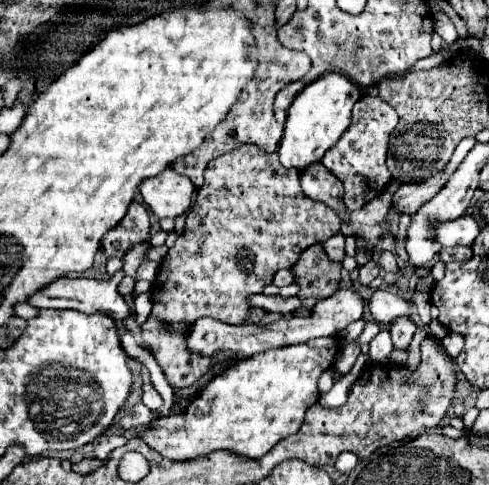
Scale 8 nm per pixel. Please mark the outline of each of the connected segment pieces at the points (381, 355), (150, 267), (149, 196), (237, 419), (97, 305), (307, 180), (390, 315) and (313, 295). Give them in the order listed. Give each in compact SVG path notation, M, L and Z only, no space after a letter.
M381 330L369 344L369 358L371 358L371 362L389 364L391 350L393 350L391 334L389 334L389 330Z
M145 262L145 264L141 264L139 270L137 270L137 280L149 280L149 282L153 282L155 276L157 276L157 268L159 268L157 262Z
M167 166L161 174L141 184L141 196L157 218L175 218L183 214L193 200L195 186L189 178Z
M313 338L303 344L281 346L281 348L265 350L257 356L237 360L221 374L215 374L215 378L203 388L199 400L195 400L187 410L183 410L179 416L175 414L175 416L155 418L143 432L139 432L139 436L149 446L153 446L159 454L173 460L197 458L197 456L209 454L211 450L231 450L245 458L261 458L279 440L299 430L305 410L319 400L317 380L325 370L333 366L335 356L341 350L339 346L341 346L339 338Z
M123 270L115 272L111 280L63 276L63 278L53 280L49 286L43 286L41 290L37 290L33 296L27 298L27 302L31 306L35 306L35 308L57 308L57 310L71 308L71 310L77 310L77 312L83 312L83 314L103 314L103 316L109 316L109 318L113 318L117 322L123 322L127 318L135 318L131 306L117 292L117 282L121 282L123 276L125 276Z
M315 162L315 164L307 166L305 170L301 170L299 180L301 180L303 192L309 198L325 202L327 206L337 210L337 214L341 218L347 216L345 206L341 206L341 194L343 194L341 180L333 172L329 172L321 162Z
M375 290L367 304L373 320L377 322L391 322L393 318L409 316L407 300L393 290Z
M317 242L309 248L305 248L293 266L295 284L299 290L299 300L303 302L303 308L313 308L321 298L327 298L333 294L341 280L341 264L327 258L323 244Z

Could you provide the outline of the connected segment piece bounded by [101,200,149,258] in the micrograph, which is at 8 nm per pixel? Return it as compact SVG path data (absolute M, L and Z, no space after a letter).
M131 202L125 218L103 236L103 248L107 256L123 258L127 248L145 242L149 238L149 210L145 204Z

